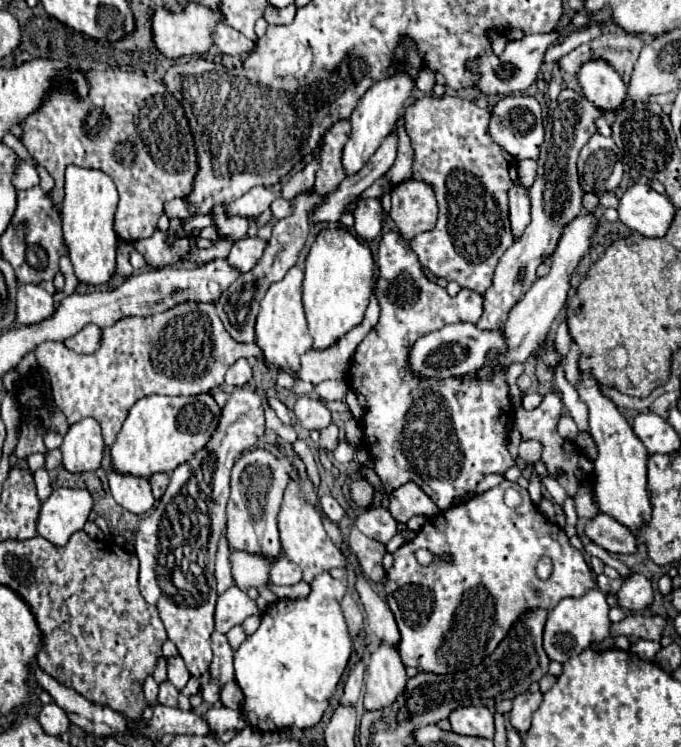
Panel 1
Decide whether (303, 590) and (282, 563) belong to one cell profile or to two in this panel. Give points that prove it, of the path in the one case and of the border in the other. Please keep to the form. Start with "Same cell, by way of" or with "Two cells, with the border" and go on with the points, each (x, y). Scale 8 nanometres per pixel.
Two cells, with the border (270, 584), (275, 584), (278, 586), (291, 586), (300, 583), (302, 580)

